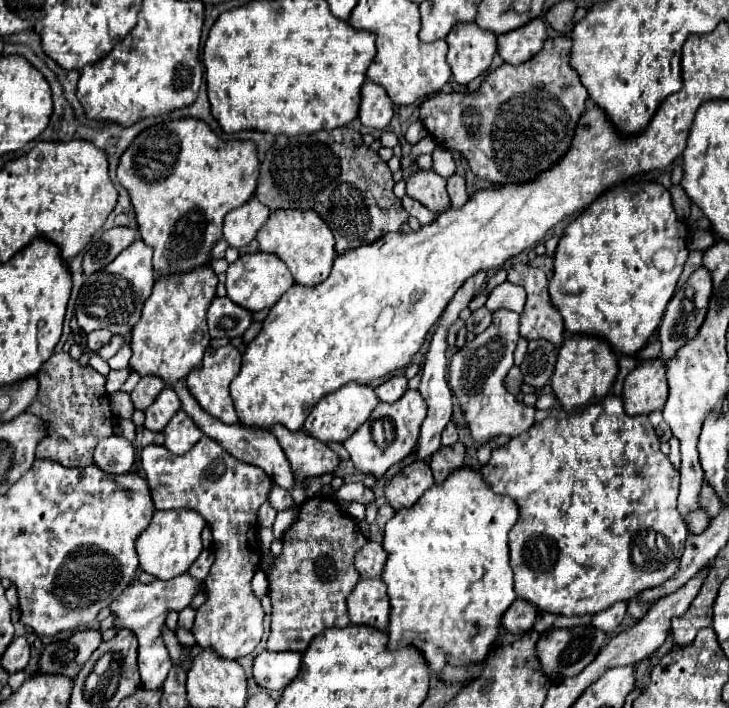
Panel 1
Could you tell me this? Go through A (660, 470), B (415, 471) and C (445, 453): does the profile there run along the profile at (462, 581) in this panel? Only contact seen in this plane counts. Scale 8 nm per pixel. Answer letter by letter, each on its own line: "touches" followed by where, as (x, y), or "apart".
A: touches (509, 531)
B: touches (418, 500)
C: touches (449, 475)

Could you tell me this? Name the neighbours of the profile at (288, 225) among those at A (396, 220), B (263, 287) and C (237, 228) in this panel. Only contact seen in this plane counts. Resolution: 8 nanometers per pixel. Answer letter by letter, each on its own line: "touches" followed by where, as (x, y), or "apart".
A: touches (319, 216)
B: touches (282, 261)
C: touches (263, 225)

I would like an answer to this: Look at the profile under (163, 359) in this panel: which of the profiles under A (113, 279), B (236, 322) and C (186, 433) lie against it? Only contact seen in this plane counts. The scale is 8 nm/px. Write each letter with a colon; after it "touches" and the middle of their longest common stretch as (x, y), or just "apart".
A: touches (142, 308)
B: touches (205, 319)
C: apart

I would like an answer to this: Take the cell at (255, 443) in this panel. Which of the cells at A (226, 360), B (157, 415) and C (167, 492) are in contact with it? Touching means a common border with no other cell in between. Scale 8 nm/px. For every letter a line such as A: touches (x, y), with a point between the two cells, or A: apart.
A: touches (204, 409)
B: touches (178, 396)
C: touches (235, 457)

